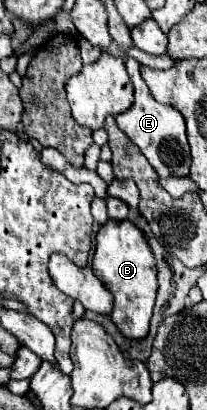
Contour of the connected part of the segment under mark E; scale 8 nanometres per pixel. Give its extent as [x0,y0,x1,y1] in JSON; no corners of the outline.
[115,59,191,177]

